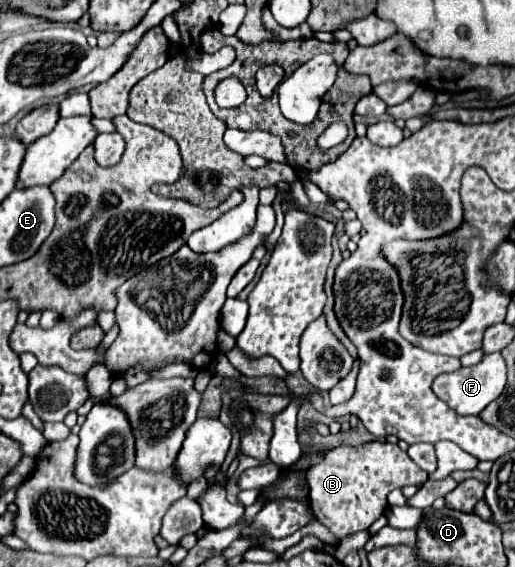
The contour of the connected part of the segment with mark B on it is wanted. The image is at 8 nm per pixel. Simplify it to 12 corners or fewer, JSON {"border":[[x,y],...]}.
{"border":[[398,445],[328,451],[310,507],[344,537],[368,529],[392,489],[428,479]]}

